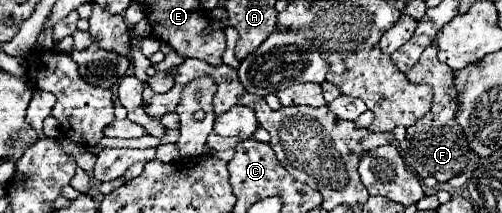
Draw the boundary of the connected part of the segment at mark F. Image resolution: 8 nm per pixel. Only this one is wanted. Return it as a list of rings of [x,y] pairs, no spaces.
[[[427,46],[419,58],[419,62],[407,72],[407,78],[417,84],[431,84],[435,90],[433,110],[427,112],[417,124],[407,128],[407,138],[401,142],[401,158],[417,178],[433,176],[439,182],[449,182],[459,174],[471,174],[477,170],[481,158],[469,148],[469,142],[463,134],[463,128],[455,122],[457,112],[457,90],[455,90],[455,74],[453,70],[437,60],[437,46]]]

